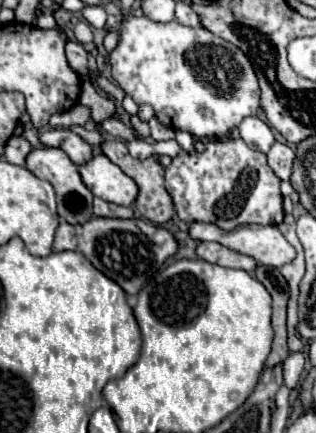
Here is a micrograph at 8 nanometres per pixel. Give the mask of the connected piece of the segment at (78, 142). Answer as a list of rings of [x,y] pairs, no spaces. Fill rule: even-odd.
[[[48,129],[48,131],[40,133],[40,141],[46,147],[58,147],[58,149],[62,149],[70,157],[70,161],[74,165],[78,165],[78,167],[82,163],[88,163],[94,157],[92,147],[80,135],[76,135],[70,129]]]

